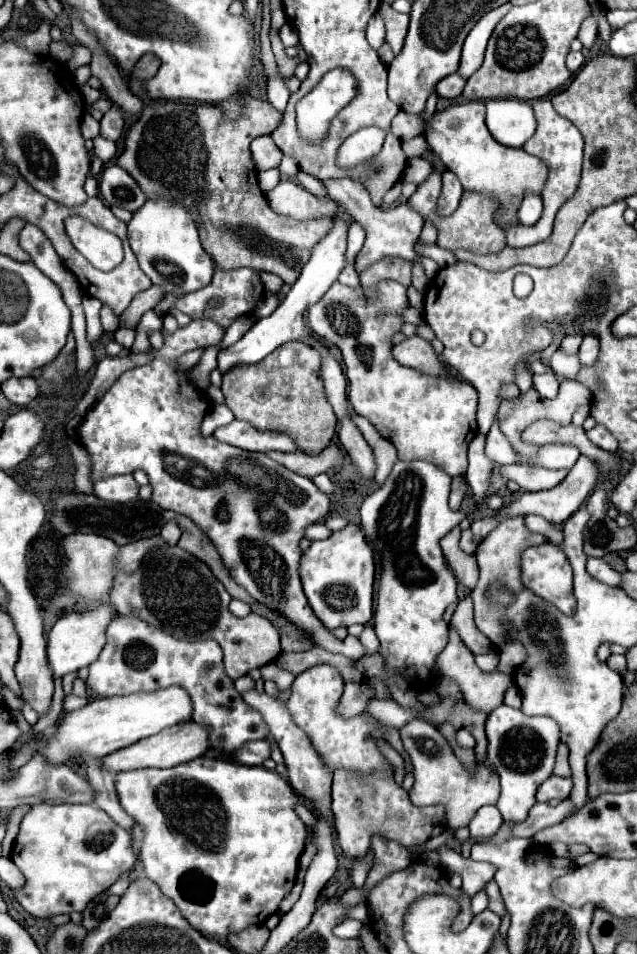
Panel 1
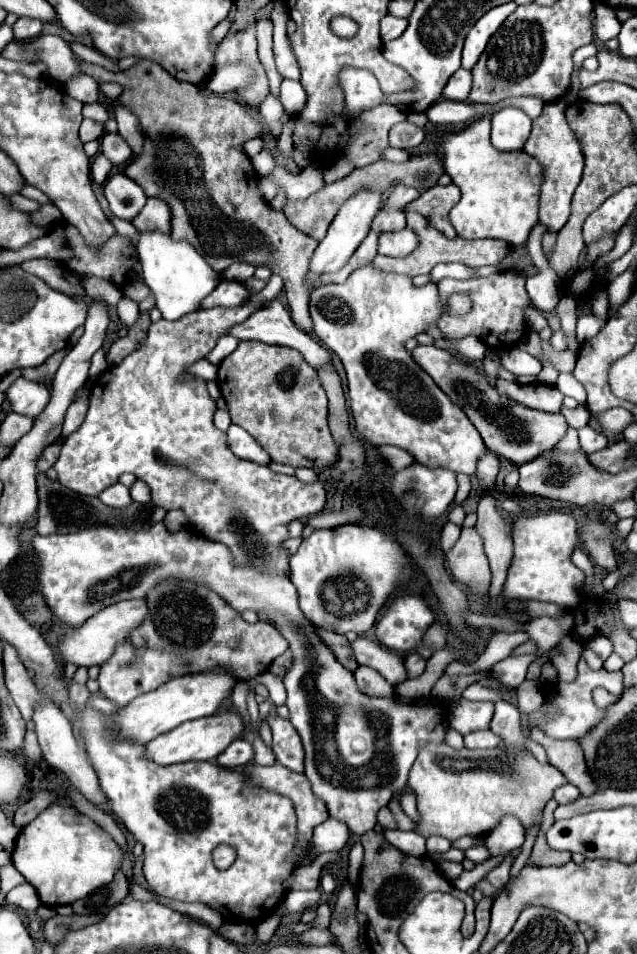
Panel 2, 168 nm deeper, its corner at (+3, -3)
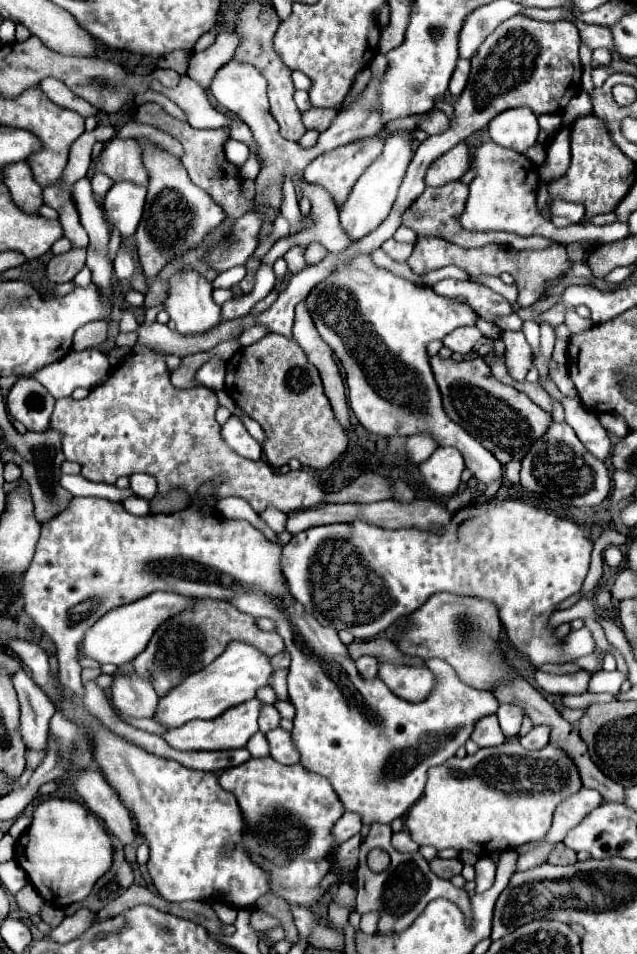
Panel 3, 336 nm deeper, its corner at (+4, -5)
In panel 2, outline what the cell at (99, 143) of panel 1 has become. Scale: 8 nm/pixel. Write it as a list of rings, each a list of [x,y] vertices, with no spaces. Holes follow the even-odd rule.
[[[97,153],[95,159],[93,159],[93,165],[91,165],[91,177],[95,183],[105,183],[105,179],[109,177],[113,165],[111,161],[107,161],[107,157],[103,157],[103,153]]]

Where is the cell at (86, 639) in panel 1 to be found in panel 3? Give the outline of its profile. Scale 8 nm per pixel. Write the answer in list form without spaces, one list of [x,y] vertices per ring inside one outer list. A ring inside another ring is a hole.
[[[154,591],[134,603],[122,605],[112,609],[110,613],[106,613],[84,637],[82,643],[82,653],[86,657],[96,659],[98,663],[114,663],[114,665],[124,665],[130,663],[136,655],[140,655],[148,641],[152,639],[154,631],[166,621],[172,619],[172,615],[186,611],[186,607],[192,607],[194,599],[192,597],[184,597],[172,591]]]

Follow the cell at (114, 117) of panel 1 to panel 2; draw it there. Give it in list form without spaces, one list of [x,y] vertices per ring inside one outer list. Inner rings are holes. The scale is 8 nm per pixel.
[[[105,133],[101,137],[101,151],[113,161],[113,165],[125,165],[133,157],[131,147],[119,137],[119,133]]]

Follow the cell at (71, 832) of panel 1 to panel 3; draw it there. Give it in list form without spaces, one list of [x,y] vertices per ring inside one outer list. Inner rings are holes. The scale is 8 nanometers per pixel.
[[[48,799],[34,811],[30,829],[18,839],[14,861],[26,871],[40,897],[58,907],[82,901],[112,865],[112,841],[100,819],[72,799]]]

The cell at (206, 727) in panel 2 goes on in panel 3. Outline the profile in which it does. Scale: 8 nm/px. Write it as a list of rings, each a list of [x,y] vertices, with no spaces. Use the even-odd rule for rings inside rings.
[[[250,699],[246,703],[240,703],[240,707],[230,707],[230,711],[224,711],[218,715],[218,719],[210,721],[190,721],[174,731],[168,731],[162,735],[170,747],[178,751],[220,751],[220,749],[238,749],[246,747],[250,737],[258,731],[258,715],[264,703],[260,699]]]

